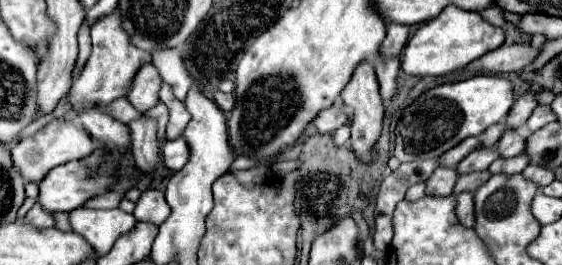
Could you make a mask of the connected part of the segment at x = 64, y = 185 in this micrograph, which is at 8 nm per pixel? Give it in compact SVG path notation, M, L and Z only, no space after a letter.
M99 146L95 148L95 152L83 160L73 160L71 164L63 164L59 168L53 168L51 172L47 172L47 176L39 182L39 196L37 202L41 204L43 210L47 212L71 212L75 208L79 208L85 200L89 200L95 194L105 192L105 188L109 188L111 180L111 172L115 172L113 160L111 156L107 156Z

